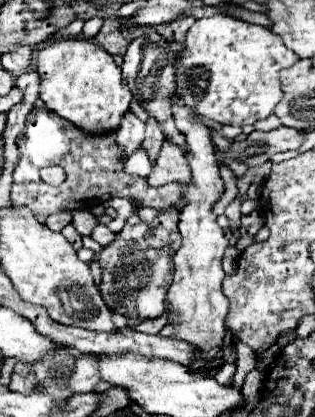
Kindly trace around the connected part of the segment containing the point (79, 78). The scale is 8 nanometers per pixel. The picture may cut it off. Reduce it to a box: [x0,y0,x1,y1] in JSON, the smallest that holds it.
[36,40,132,134]

